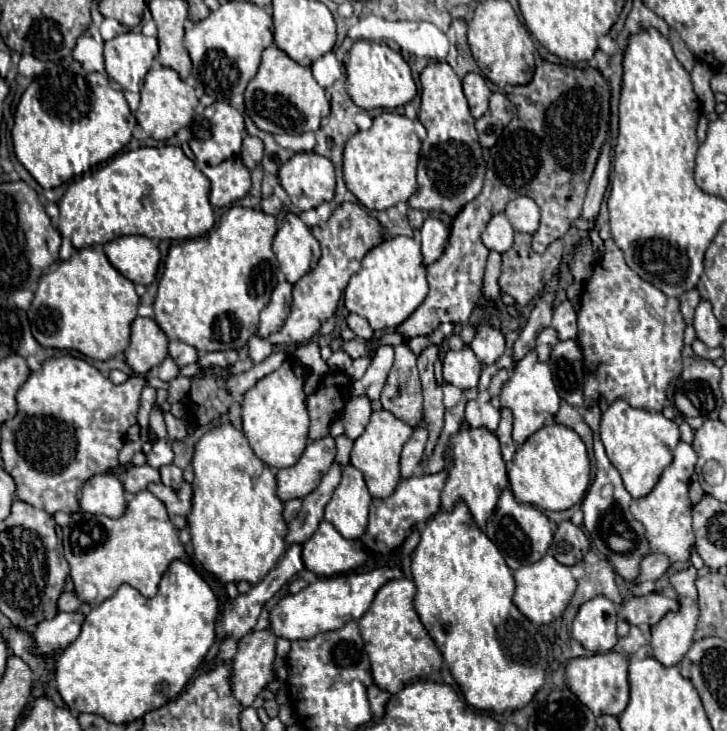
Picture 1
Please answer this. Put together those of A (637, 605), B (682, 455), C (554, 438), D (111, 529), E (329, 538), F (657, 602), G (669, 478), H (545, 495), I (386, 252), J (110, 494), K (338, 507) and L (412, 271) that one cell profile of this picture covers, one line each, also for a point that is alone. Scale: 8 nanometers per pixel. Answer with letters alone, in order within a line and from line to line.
A F
B G
C H
D
E
I L
J
K

